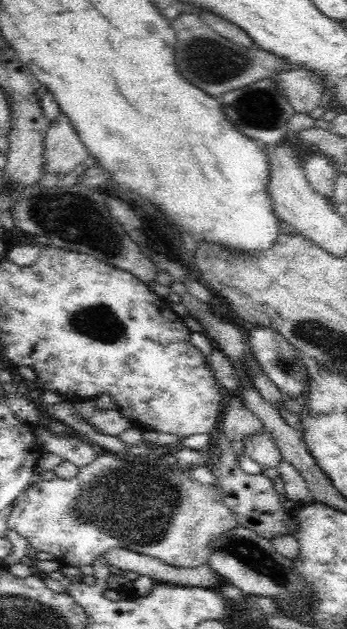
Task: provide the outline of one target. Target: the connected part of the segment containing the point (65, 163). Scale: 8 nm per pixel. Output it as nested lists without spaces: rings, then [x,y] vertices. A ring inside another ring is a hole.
[[[60,113],[49,124],[44,144],[44,174],[50,172],[65,176],[89,155],[72,122],[64,113]]]

